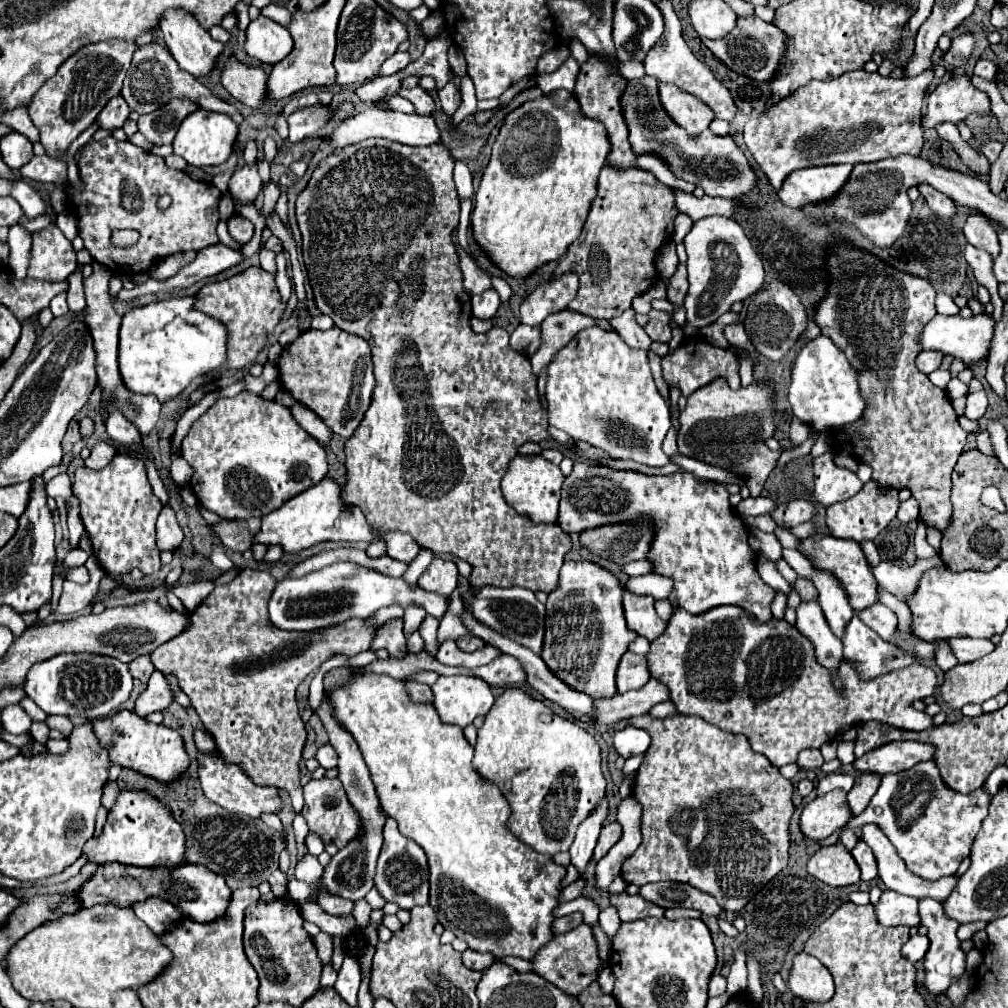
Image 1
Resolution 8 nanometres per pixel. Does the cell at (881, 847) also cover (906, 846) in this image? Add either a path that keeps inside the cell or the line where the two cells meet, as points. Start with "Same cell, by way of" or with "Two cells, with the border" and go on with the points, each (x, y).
Two cells, with the border (866, 823), (876, 824), (884, 832), (884, 835), (896, 848), (900, 859), (906, 864), (908, 871), (922, 879), (928, 880)

